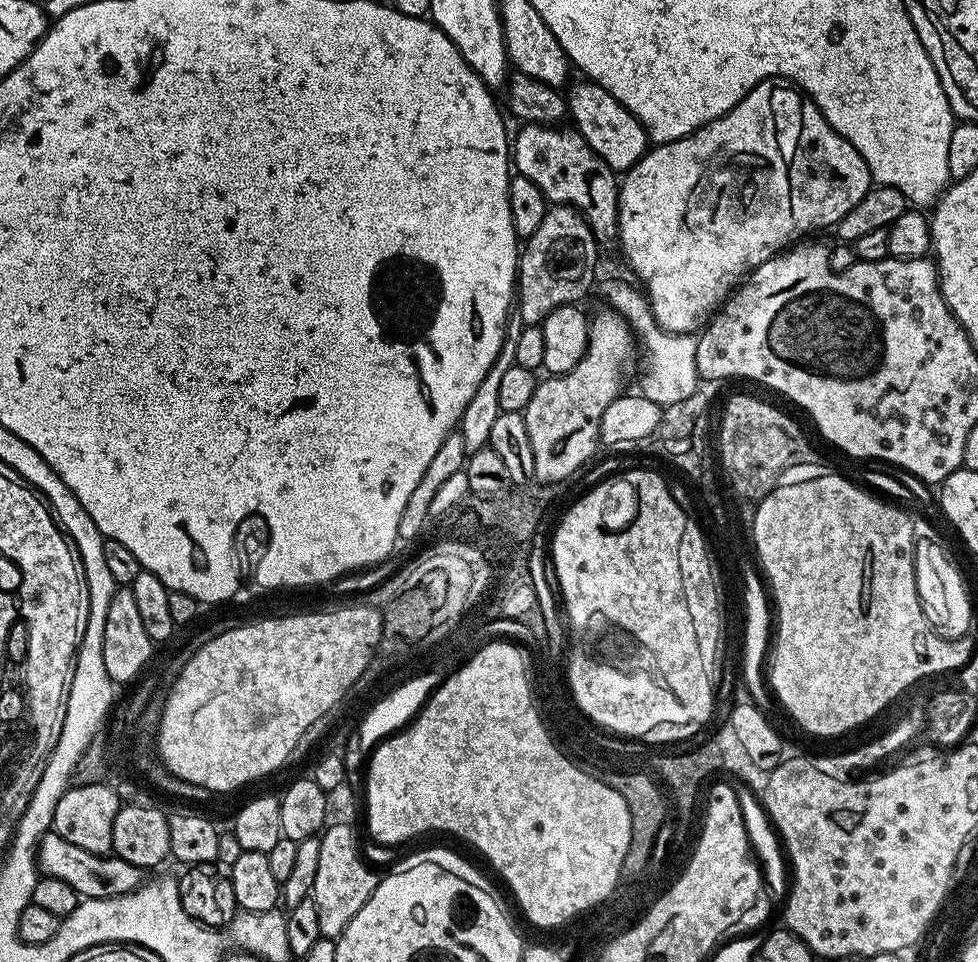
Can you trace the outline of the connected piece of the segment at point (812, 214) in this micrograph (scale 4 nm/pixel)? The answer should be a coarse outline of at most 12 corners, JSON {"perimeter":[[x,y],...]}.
{"perimeter":[[782,76],[649,147],[618,245],[696,334],[873,184]]}

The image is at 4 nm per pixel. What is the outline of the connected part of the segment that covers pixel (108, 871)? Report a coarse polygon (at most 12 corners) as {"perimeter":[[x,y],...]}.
{"perimeter":[[51,830],[36,845],[43,875],[81,898],[131,897],[145,869],[90,854]]}

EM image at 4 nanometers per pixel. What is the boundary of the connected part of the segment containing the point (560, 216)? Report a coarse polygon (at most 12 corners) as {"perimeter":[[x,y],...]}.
{"perimeter":[[549,207],[516,269],[522,322],[583,301],[598,241],[581,212]]}

